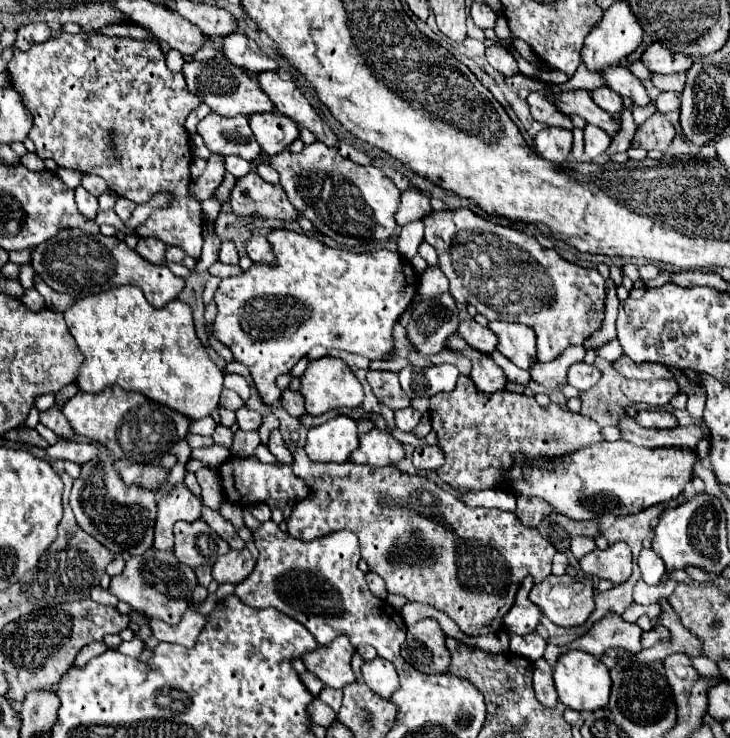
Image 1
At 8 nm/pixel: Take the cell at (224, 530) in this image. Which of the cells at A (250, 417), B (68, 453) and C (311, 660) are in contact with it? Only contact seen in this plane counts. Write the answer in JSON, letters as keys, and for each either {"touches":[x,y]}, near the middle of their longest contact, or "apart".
{"A":"apart","B":"apart","C":"apart"}

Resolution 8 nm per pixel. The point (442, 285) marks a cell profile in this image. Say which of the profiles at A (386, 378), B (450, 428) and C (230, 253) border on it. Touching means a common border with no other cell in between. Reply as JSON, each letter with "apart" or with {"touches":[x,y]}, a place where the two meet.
{"A":"apart","B":"apart","C":"apart"}

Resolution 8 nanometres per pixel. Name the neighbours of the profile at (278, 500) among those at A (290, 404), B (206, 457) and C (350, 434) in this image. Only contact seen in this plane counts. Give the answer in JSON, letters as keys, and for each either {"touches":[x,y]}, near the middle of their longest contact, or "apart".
{"A":"apart","B":{"touches":[223,462]},"C":"apart"}

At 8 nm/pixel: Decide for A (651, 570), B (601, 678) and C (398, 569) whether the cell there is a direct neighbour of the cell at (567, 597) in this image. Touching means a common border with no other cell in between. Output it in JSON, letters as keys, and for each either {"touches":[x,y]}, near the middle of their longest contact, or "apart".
{"A":"apart","B":"apart","C":{"touches":[543,579]}}

